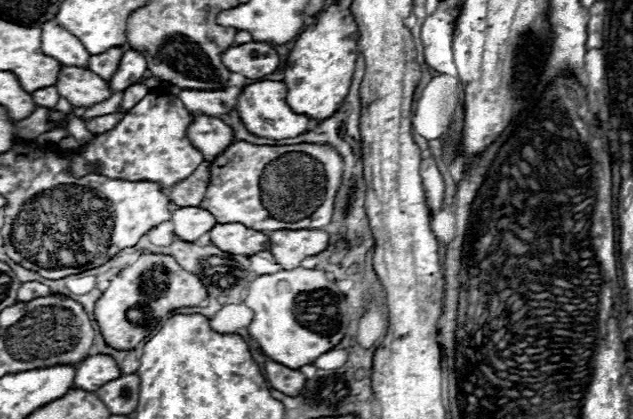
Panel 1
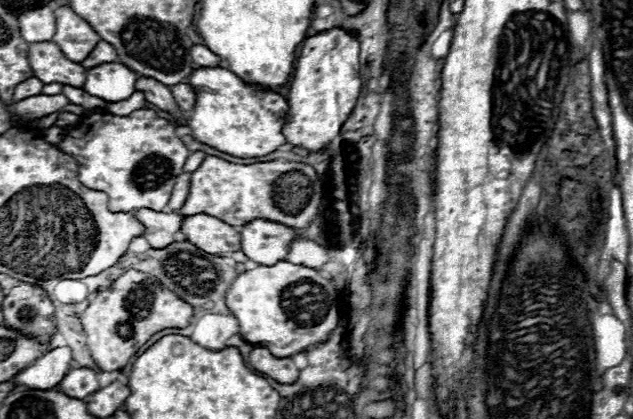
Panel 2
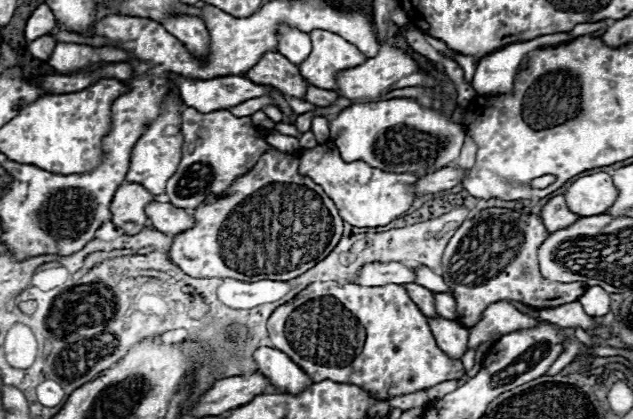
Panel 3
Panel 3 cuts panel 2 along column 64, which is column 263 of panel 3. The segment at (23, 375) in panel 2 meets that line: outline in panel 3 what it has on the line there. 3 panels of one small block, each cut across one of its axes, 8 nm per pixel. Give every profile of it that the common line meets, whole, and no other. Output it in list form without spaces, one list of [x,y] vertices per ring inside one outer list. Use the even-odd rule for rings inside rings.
[[[262,346],[254,352],[254,360],[258,364],[258,372],[272,380],[276,388],[284,388],[290,394],[302,392],[306,386],[312,384],[308,374],[296,366],[284,352],[276,348]]]

